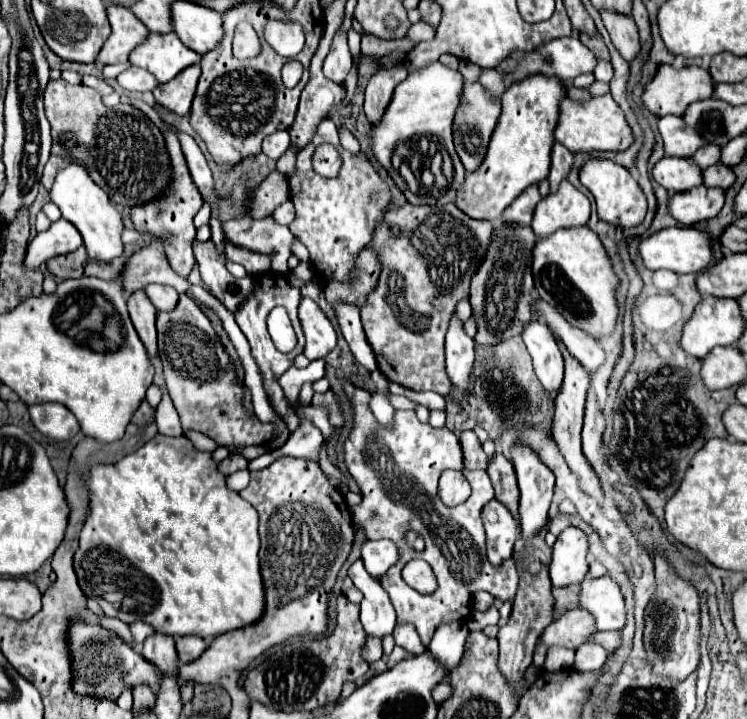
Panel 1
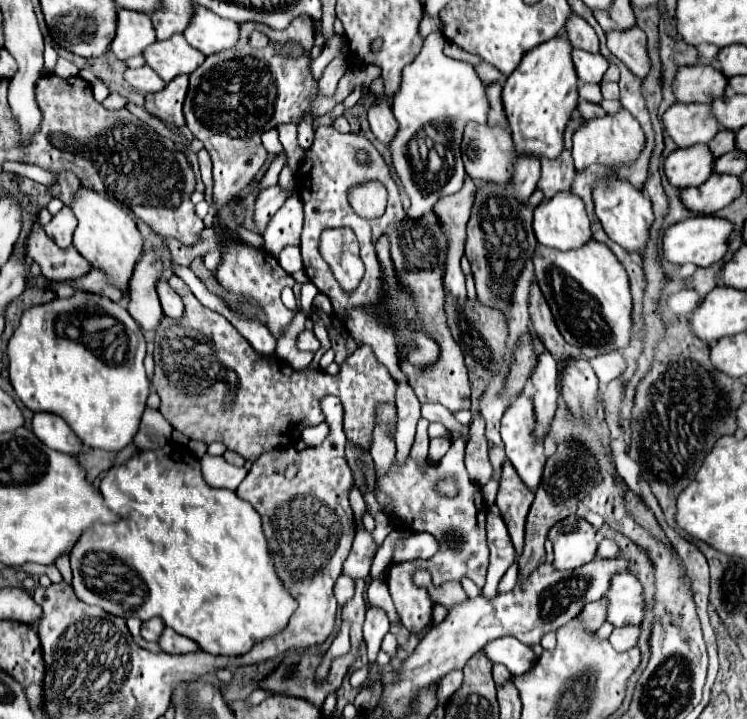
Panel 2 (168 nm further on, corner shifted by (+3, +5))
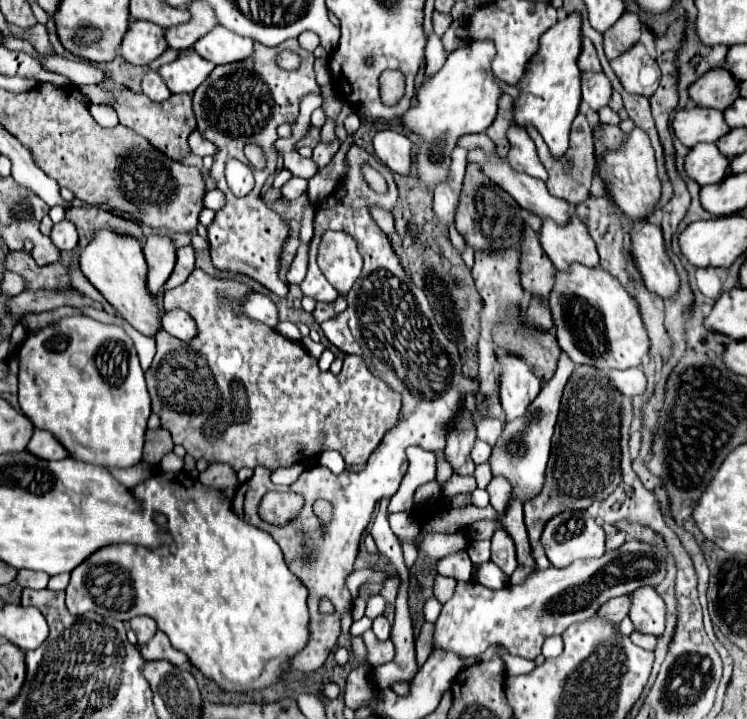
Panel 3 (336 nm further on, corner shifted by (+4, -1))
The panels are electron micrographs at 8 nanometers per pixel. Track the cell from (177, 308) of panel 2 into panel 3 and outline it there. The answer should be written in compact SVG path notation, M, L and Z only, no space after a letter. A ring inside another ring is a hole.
M167 310L161 318L161 324L163 324L163 330L167 330L169 334L173 334L179 340L191 340L197 332L195 322L183 310Z

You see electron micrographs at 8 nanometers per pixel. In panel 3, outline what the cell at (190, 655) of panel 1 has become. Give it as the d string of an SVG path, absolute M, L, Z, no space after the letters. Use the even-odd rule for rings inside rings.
M157 632L147 644L143 644L141 654L143 654L145 660L169 660L175 666L181 666L181 664L185 664L189 660L183 652L175 650L169 644L169 638L163 632Z

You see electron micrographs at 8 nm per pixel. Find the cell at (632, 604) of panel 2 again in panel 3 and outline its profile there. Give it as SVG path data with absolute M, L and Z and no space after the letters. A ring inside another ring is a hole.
M641 586L629 594L629 618L637 632L659 636L665 628L665 604L653 586Z

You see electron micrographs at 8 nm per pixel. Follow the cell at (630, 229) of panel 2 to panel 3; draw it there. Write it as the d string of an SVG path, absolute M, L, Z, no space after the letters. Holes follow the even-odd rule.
M639 220L641 228L629 234L629 252L641 274L643 284L661 298L673 296L679 286L679 276L669 256L665 254L661 228L651 220Z

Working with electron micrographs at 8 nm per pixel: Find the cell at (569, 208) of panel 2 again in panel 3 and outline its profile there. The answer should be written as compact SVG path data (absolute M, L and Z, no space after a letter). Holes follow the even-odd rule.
M575 214L563 226L555 224L553 220L543 220L539 242L557 270L567 268L571 262L579 262L585 266L599 264L595 242L583 220L579 220L579 216Z

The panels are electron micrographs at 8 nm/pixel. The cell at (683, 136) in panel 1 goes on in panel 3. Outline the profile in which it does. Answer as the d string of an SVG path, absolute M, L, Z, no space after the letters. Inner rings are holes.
M701 106L679 110L671 126L679 142L687 148L693 148L699 142L709 142L709 144L717 142L721 136L729 132L723 114L719 110L701 108Z

